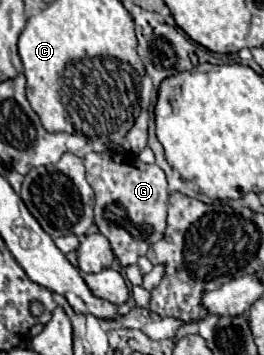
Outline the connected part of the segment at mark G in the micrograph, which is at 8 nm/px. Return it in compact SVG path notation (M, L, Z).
M88 153L84 157L86 177L96 193L94 223L98 231L110 241L114 255L122 267L136 265L148 247L162 239L166 229L166 175L152 163L142 163L136 155L122 153Z

